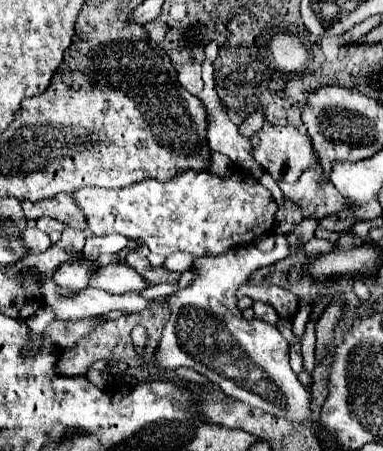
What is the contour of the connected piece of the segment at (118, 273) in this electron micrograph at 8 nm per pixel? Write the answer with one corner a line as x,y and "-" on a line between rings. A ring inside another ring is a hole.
113,263
113,265
97,269
89,279
89,287
103,289
113,295
125,295
129,291
141,293
147,285
133,267
125,263

